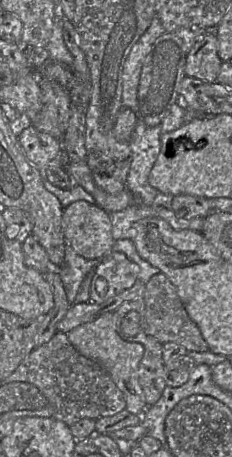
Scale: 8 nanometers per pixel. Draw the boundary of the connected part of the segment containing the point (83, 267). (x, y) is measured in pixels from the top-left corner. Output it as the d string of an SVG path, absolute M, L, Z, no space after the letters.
M66 245L64 264L60 267L53 267L53 269L60 275L67 300L70 304L74 303L84 278L101 261L98 259L86 259L77 254L70 245Z

